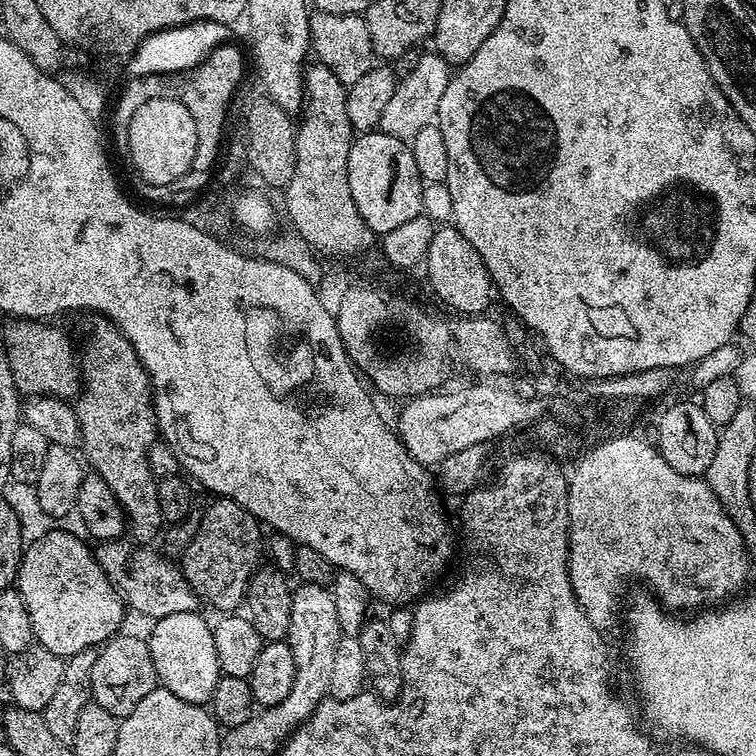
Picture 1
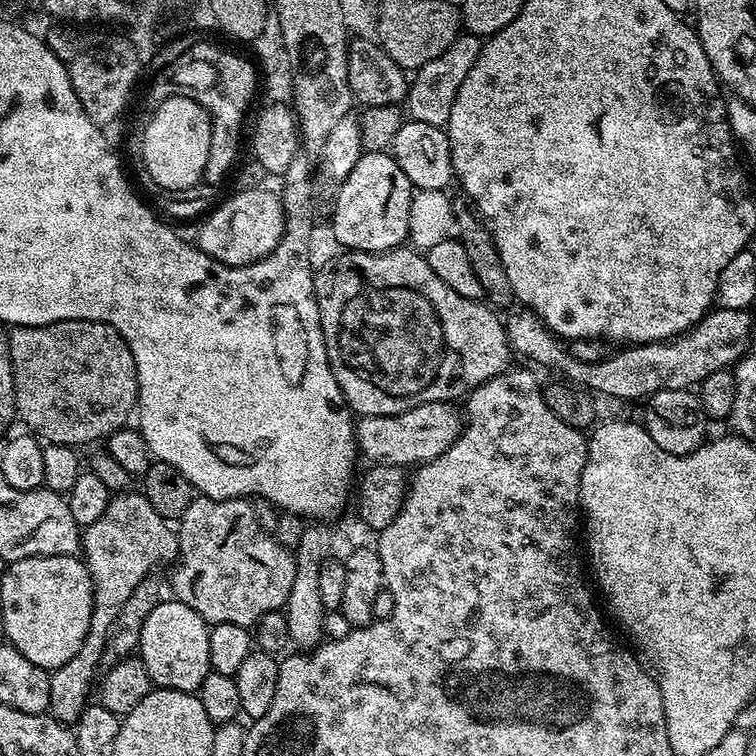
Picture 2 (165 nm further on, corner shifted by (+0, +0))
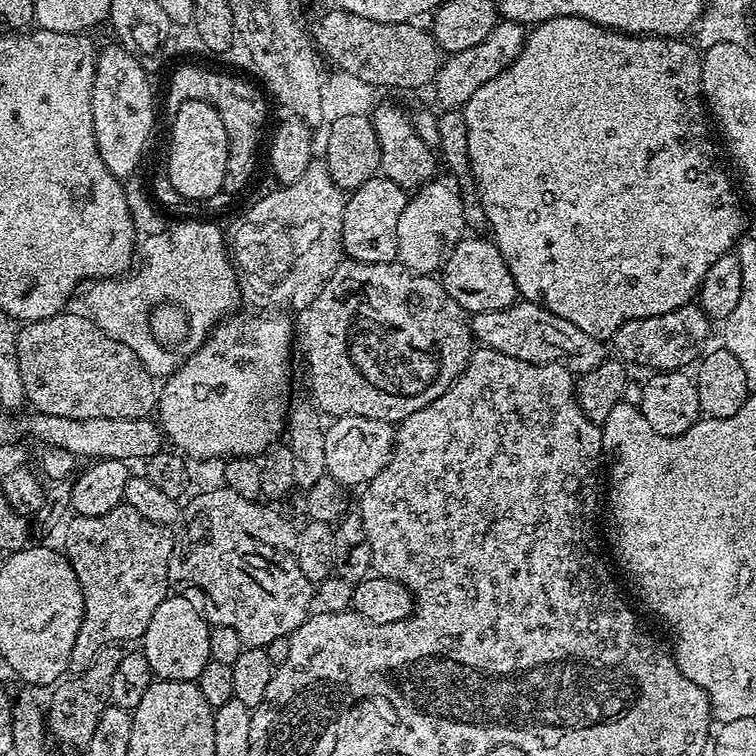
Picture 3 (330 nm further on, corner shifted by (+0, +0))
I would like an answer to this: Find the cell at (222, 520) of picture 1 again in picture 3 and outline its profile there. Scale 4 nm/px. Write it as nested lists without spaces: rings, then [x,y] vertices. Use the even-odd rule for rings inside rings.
[[[223,486],[212,488],[209,492],[200,492],[188,505],[185,503],[181,507],[180,518],[174,528],[172,553],[168,559],[168,579],[174,585],[175,591],[184,596],[186,602],[190,602],[190,606],[194,606],[194,610],[198,610],[198,614],[202,614],[202,618],[207,620],[209,625],[230,626],[230,630],[235,630],[238,633],[238,638],[242,638],[244,645],[250,648],[266,648],[267,644],[276,638],[291,636],[298,630],[298,626],[302,626],[308,619],[310,609],[314,604],[314,585],[298,567],[298,558],[296,557],[297,525],[292,525],[282,513],[275,512],[272,508],[275,507],[264,502],[242,498],[242,494],[234,494],[234,490]]]

